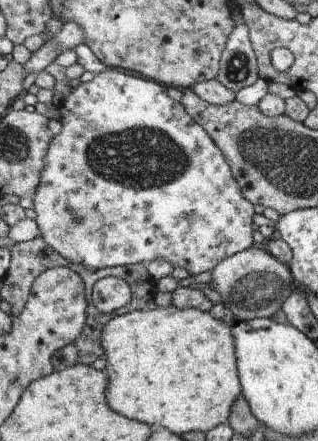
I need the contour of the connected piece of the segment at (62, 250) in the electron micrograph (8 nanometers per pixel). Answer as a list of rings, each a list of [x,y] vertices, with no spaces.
[[[112,67],[97,75],[92,82],[80,83],[76,86],[55,110],[55,115],[62,123],[62,132],[56,135],[55,141],[52,142],[52,148],[47,154],[47,168],[43,170],[39,186],[32,196],[34,214],[36,214],[34,220],[40,228],[40,237],[44,242],[70,262],[82,264],[88,270],[103,269],[106,266],[128,266],[138,262],[148,264],[156,258],[166,258],[174,267],[184,268],[189,275],[208,272],[216,268],[225,258],[252,247],[254,205],[242,196],[242,191],[232,176],[232,170],[216,143],[200,124],[188,116],[184,106],[168,95],[167,86]]]

